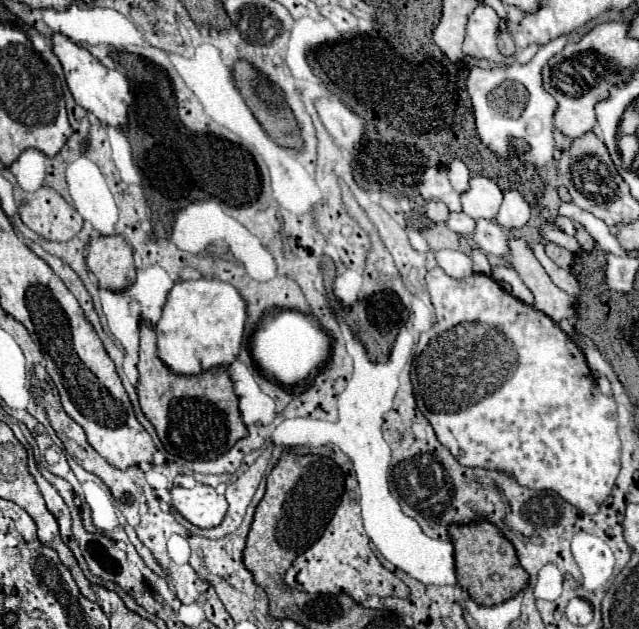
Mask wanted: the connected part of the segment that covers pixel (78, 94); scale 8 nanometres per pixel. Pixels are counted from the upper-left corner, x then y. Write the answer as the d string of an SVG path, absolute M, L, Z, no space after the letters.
M62 33L52 35L52 51L62 63L66 83L70 87L70 93L72 93L74 101L80 107L84 107L86 111L94 113L100 121L104 121L108 125L114 125L114 127L124 127L128 123L128 103L132 103L130 85L128 85L126 75L122 75L116 69L104 67L96 57L90 55L88 49L70 41Z

